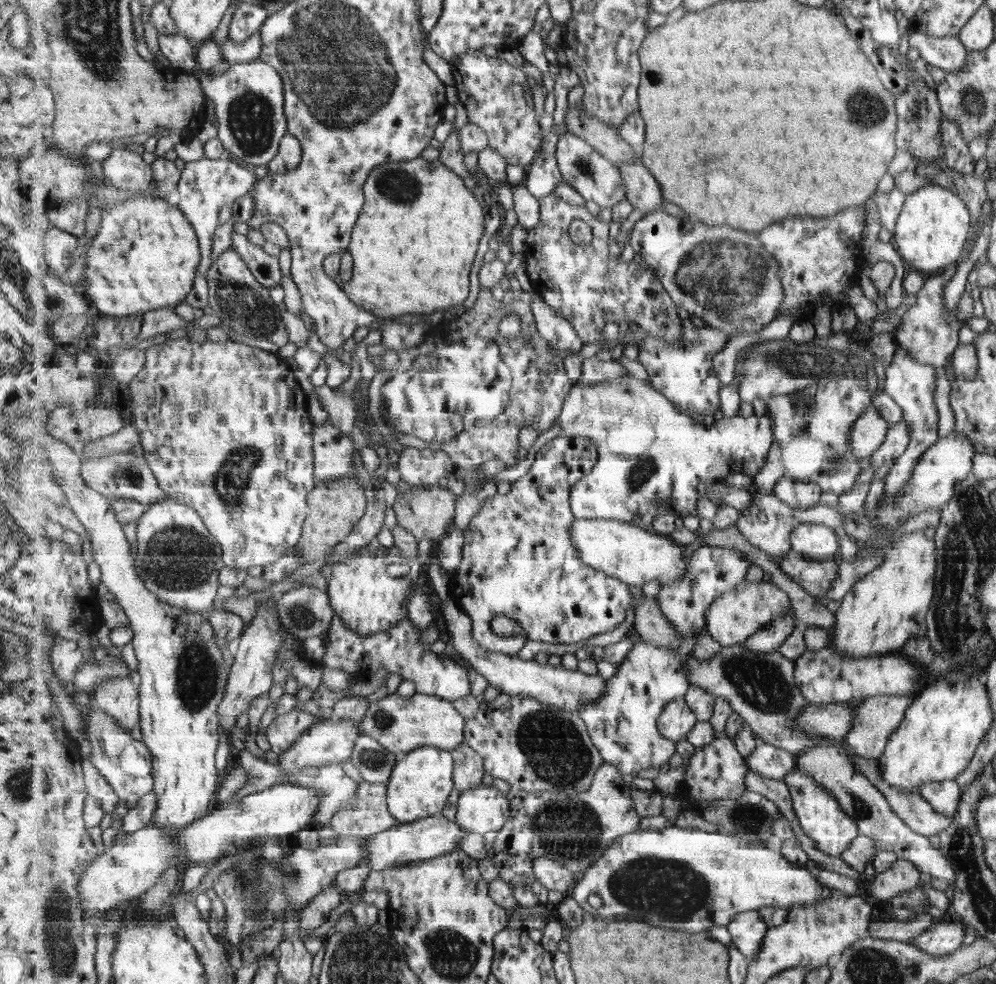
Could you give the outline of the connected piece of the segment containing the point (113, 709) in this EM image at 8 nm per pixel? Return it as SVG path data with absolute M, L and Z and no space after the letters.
M136 674L127 678L108 678L91 696L95 704L116 718L125 730L140 724L140 679Z

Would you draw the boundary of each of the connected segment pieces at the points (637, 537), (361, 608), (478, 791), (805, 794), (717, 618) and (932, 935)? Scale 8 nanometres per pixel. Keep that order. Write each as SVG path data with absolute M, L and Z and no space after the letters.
M575 518L570 526L570 539L581 553L581 560L597 570L617 577L633 587L657 580L663 587L678 583L690 563L683 560L683 549L669 535L651 534L646 529L615 519Z
M363 547L355 552L353 558L337 562L335 565L321 569L322 576L328 581L327 591L330 603L337 615L345 621L350 629L355 629L360 635L366 637L378 631L388 631L397 622L409 617L409 599L419 576L423 575L428 560L419 557L413 570L409 568L407 574L393 576L389 568L393 564L383 564L381 558L373 558L369 548Z
M482 786L460 794L456 820L467 833L498 834L511 818L512 805L503 792Z
M795 766L784 781L789 788L796 816L799 818L805 834L812 837L819 850L831 856L841 857L860 835L857 822L841 809L837 799L831 796L829 791L825 791L823 785L817 783L813 777L805 775L799 766Z
M747 578L733 590L715 599L708 610L707 632L716 638L722 646L744 643L757 631L768 626L792 610L792 600L788 592L780 589L772 580L751 582Z
M947 918L940 923L932 922L919 936L905 943L931 956L942 957L955 951L962 944L964 935L961 924Z

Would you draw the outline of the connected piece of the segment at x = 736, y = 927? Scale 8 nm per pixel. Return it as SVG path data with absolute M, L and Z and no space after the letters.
M758 910L740 912L728 924L734 945L750 960L760 953L770 926Z

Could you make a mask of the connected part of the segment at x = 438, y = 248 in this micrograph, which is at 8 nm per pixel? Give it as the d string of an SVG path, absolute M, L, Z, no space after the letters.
M419 157L374 168L364 193L367 197L364 211L353 229L349 248L354 262L352 279L342 288L351 301L382 318L429 315L441 308L463 305L471 292L469 276L479 252L479 240L485 232L487 213L473 191L465 186L465 180L439 159L427 161Z

